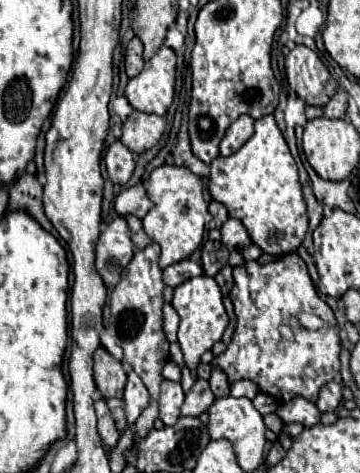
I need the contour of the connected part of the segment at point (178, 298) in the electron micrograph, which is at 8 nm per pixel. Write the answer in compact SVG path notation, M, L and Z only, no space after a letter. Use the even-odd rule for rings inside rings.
M205 275L191 277L189 281L183 281L181 285L175 287L171 305L177 309L177 313L181 317L179 343L181 343L183 355L185 355L185 365L189 367L191 375L195 377L201 355L205 351L209 351L217 341L221 341L221 335L229 325L229 315L223 307L221 289L213 277L205 277Z

